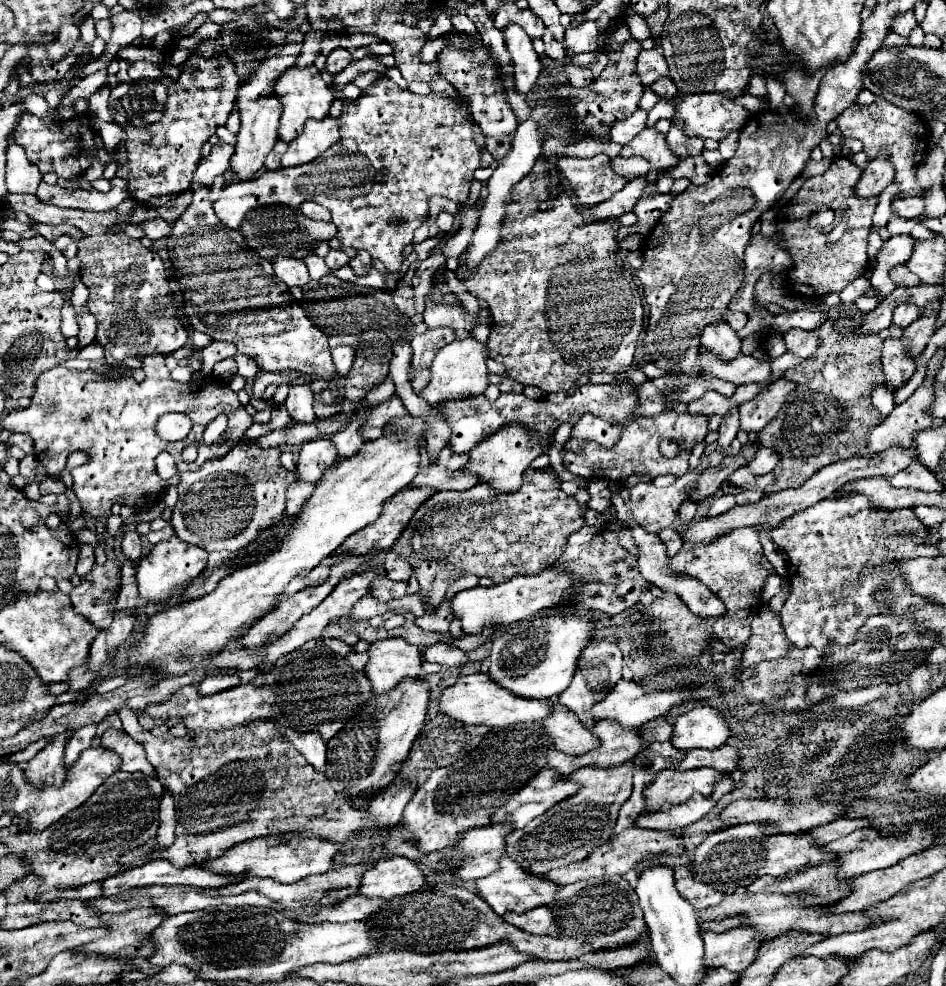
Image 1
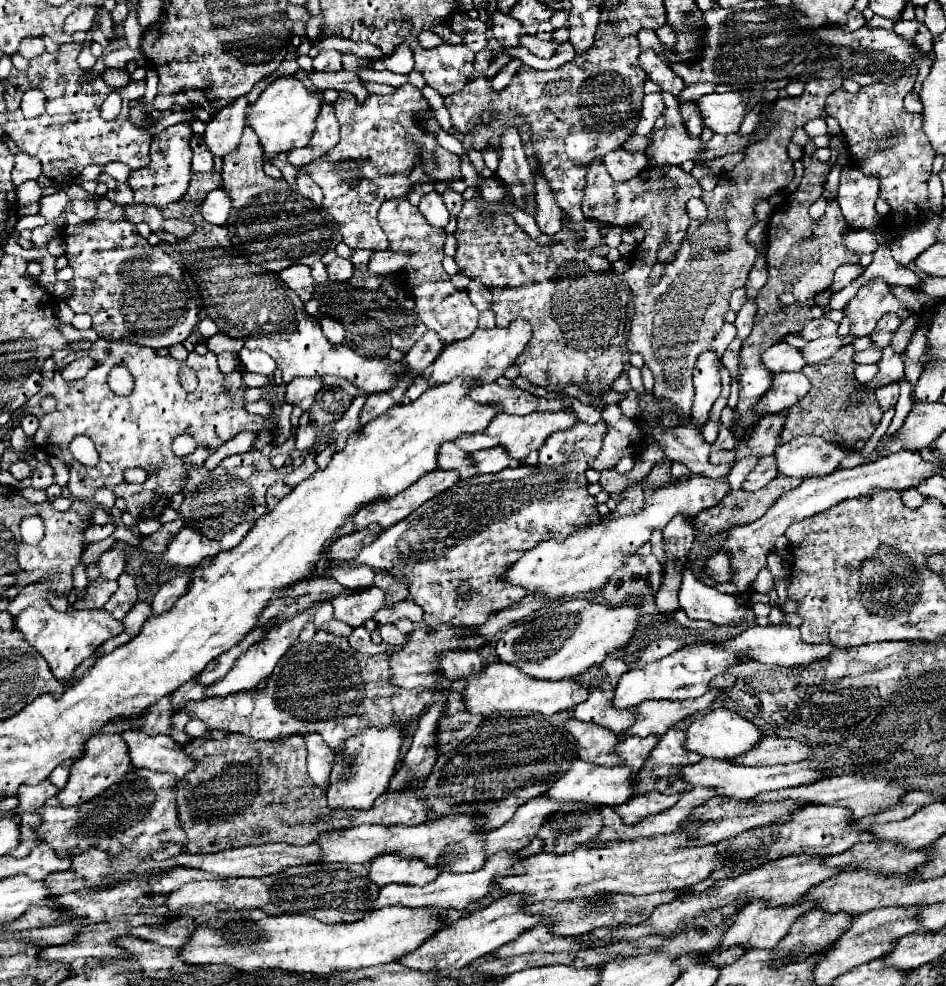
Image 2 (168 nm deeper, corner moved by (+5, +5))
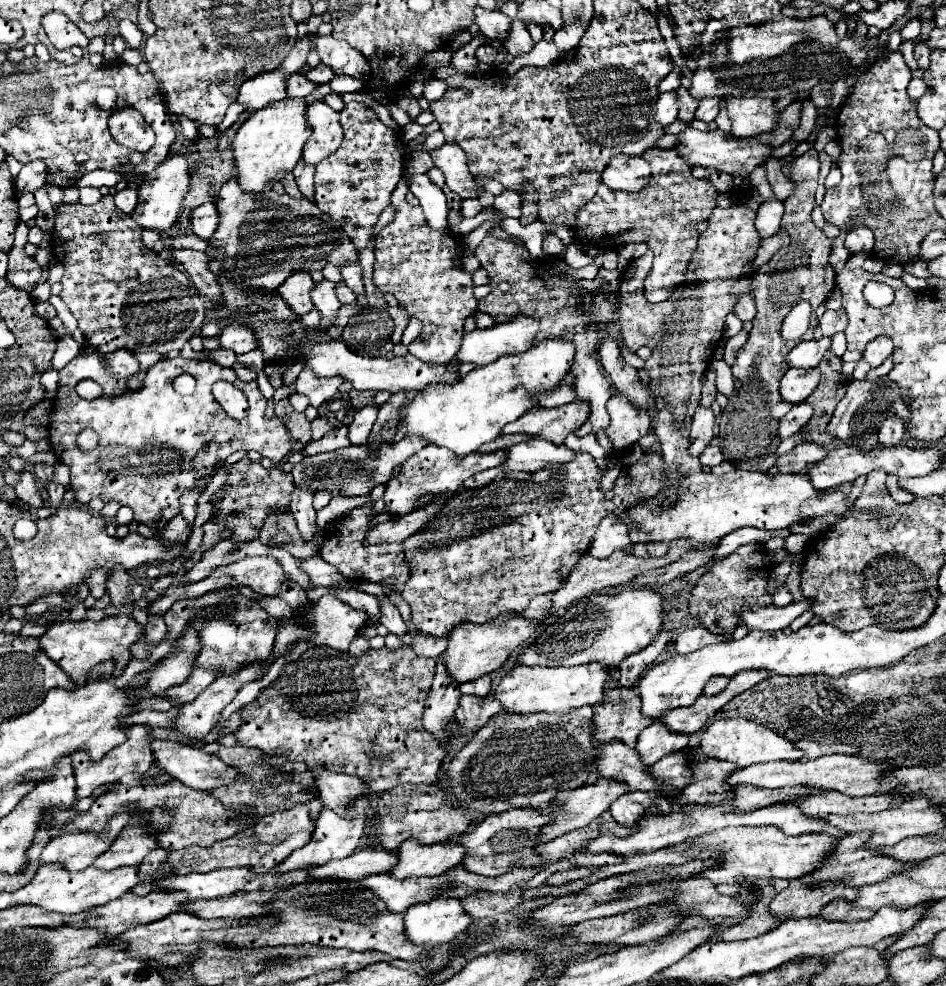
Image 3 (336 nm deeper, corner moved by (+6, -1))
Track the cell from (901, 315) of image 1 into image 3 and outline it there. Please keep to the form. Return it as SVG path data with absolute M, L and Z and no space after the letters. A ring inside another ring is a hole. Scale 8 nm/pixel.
M878 336L878 338L874 338L874 340L868 344L868 348L866 348L866 352L864 352L864 360L866 360L872 368L878 368L878 366L892 354L892 350L894 350L892 340L886 338L886 336Z

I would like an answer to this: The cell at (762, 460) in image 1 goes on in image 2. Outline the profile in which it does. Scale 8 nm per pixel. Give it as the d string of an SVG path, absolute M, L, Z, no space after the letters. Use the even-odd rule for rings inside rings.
M799 436L775 450L777 470L785 476L809 478L831 474L847 450L825 442L817 436Z

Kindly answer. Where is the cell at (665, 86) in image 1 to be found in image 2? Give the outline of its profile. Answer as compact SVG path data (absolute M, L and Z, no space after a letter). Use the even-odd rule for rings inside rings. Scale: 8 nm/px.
M661 92L661 94L667 100L665 126L651 132L651 142L647 144L643 154L647 154L649 164L679 166L685 160L693 160L701 154L701 140L689 138L689 134L683 130L677 98L669 92Z

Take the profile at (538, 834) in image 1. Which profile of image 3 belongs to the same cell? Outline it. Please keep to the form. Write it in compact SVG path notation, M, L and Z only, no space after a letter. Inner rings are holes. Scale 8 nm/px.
M658 720L648 726L646 730L642 730L642 734L638 736L638 744L636 750L640 752L640 758L646 766L656 764L662 756L668 756L670 752L678 752L678 740L676 740L676 732L670 732L666 728L666 724L658 724Z

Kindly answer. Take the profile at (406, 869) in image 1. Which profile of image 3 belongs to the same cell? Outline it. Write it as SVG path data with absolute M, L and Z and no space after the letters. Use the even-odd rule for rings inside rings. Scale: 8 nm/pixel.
M406 840L398 854L398 864L390 870L396 878L408 876L440 876L452 866L460 864L466 850L456 840L438 844L420 844L418 840Z

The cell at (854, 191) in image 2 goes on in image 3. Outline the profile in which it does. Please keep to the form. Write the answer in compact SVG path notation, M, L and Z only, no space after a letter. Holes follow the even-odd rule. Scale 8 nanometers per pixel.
M856 228L854 232L846 234L844 246L848 248L850 254L860 254L860 252L870 254L874 246L874 232L868 228Z

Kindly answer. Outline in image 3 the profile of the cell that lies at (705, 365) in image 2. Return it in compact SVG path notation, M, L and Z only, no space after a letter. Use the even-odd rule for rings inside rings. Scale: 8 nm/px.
M698 406L694 420L692 420L692 430L690 430L690 446L688 452L692 456L700 456L704 452L704 448L710 444L710 440L714 438L712 434L714 428L714 414L710 408Z

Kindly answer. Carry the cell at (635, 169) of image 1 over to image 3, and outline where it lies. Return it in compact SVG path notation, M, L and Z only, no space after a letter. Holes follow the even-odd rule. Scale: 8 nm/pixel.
M618 154L604 168L602 182L612 190L638 192L650 182L650 164L640 156Z

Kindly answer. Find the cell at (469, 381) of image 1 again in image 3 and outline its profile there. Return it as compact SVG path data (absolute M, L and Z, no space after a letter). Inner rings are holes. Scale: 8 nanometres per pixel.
M524 314L514 316L510 322L496 324L490 330L476 328L464 334L464 342L456 360L486 366L496 362L500 356L522 354L532 348L538 330L538 320Z

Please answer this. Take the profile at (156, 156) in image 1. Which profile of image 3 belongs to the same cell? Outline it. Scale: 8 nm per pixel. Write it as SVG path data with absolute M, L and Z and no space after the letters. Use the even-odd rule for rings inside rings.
M168 156L154 172L150 172L144 180L144 184L138 188L140 200L136 210L132 212L134 222L140 228L146 230L156 230L158 234L166 234L178 220L180 214L180 204L184 196L188 194L190 186L190 172L188 172L188 162L184 156Z

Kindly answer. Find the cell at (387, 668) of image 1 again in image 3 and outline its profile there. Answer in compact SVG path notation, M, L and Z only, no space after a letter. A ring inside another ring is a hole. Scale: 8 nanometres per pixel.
M504 612L496 618L496 622L490 624L460 622L458 626L454 626L448 648L440 658L446 664L452 678L456 678L460 684L472 682L484 674L498 670L516 652L516 648L520 648L530 638L534 638L538 626L540 626L538 620L528 620L522 614L514 614L514 612Z

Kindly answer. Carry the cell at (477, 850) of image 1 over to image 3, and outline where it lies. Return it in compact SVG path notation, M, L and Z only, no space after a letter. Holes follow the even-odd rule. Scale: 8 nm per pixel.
M598 776L598 780L592 782L592 784L580 786L580 788L576 788L576 790L564 790L564 792L560 792L560 794L556 796L556 800L552 802L552 806L550 806L550 808L552 808L552 814L554 814L554 822L542 828L538 840L540 840L540 842L548 842L548 840L552 840L552 838L558 838L558 836L562 836L562 834L566 834L566 832L572 832L572 830L576 830L576 828L588 826L594 818L598 818L602 812L606 812L608 806L610 806L618 796L622 796L622 794L626 794L626 792L630 792L628 784L622 784L622 782L618 782L618 780L606 780L606 778L602 778L602 776Z

